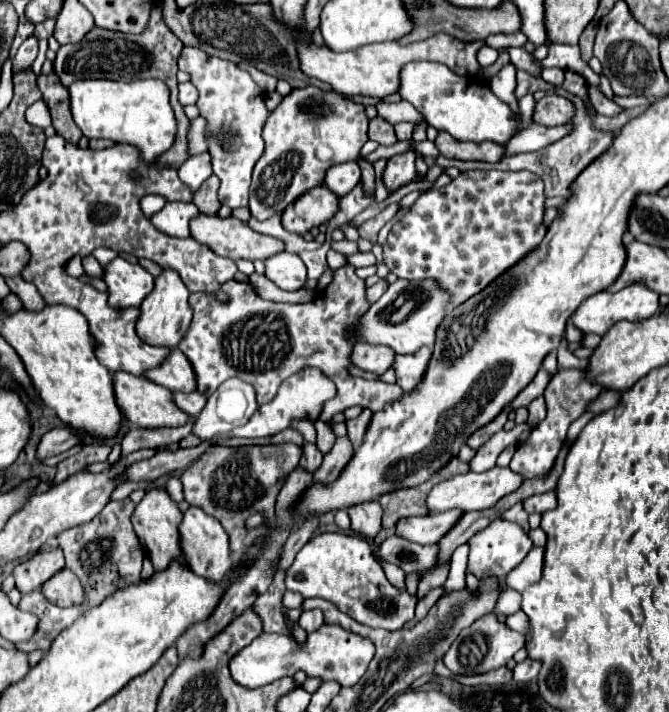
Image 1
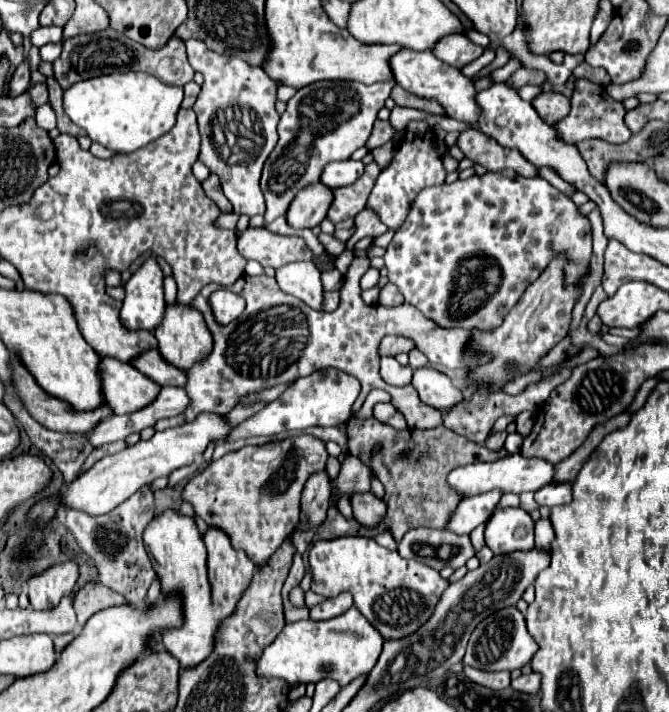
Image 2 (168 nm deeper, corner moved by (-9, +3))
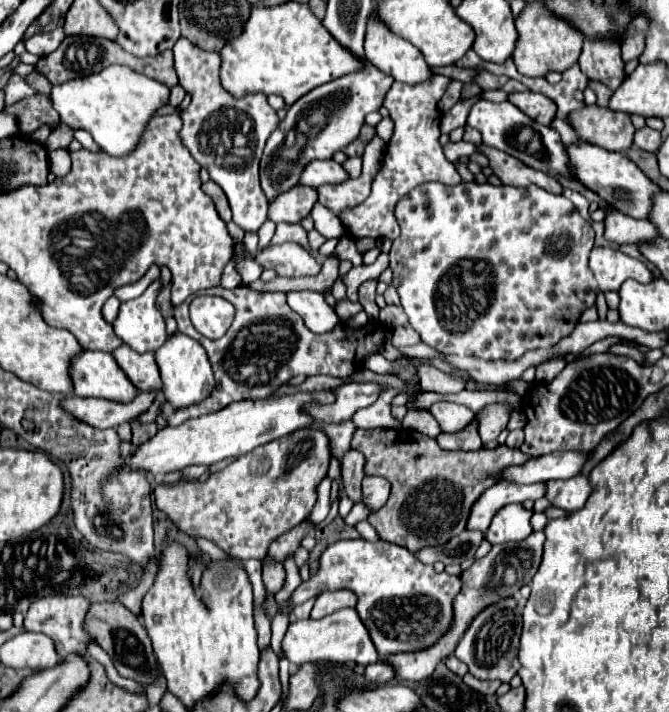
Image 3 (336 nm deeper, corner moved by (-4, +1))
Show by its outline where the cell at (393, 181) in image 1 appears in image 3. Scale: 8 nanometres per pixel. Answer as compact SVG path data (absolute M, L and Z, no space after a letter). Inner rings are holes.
M434 76L430 82L420 82L418 86L406 86L402 82L394 82L384 98L384 108L388 108L390 118L394 122L394 134L386 144L384 160L378 174L372 180L370 196L356 208L344 210L338 218L348 230L352 238L390 238L396 240L400 234L400 226L394 218L396 202L406 196L412 188L424 182L442 182L442 184L458 184L462 182L454 164L444 156L440 144L440 110L438 102L448 86L450 78Z

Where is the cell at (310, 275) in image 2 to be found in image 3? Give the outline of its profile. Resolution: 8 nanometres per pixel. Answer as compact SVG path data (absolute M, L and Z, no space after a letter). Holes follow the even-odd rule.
M310 290L288 292L288 304L296 314L302 316L306 326L316 334L330 332L334 330L334 326L340 324L340 318L334 312L334 308L328 306L324 296L318 292L310 292Z

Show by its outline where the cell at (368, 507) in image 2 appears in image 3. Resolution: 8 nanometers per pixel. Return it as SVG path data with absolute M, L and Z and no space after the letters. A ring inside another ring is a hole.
M348 450L342 456L340 466L342 466L346 496L354 502L360 502L360 498L362 498L360 484L362 484L362 478L364 478L364 456L358 450Z

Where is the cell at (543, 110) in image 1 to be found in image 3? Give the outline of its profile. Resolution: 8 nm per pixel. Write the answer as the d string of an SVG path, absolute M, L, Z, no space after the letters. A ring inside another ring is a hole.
M528 90L526 92L512 92L512 94L508 94L508 102L518 106L526 116L536 120L538 124L550 126L550 122L556 116L554 102L542 94L536 94L536 92L528 92Z

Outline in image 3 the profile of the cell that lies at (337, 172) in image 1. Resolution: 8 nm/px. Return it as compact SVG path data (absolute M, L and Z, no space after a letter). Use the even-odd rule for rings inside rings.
M314 160L306 170L302 170L300 184L320 188L322 184L334 184L334 182L344 182L348 178L346 170L334 162L334 160Z

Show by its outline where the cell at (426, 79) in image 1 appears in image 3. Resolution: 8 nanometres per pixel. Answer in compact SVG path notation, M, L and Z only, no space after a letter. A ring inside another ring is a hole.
M378 18L368 22L364 50L368 62L394 76L398 82L414 86L432 76L430 66L422 58L422 52L418 52L416 46L398 38L396 34L390 34L388 26L382 26Z

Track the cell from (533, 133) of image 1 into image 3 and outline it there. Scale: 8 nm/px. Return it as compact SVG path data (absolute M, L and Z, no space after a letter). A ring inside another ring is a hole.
M594 104L570 114L568 122L582 140L600 148L622 152L634 144L632 140L636 128L632 126L628 114L618 114Z

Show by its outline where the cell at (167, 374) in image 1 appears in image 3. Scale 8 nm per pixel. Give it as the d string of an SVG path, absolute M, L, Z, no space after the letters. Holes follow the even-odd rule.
M122 344L118 350L112 352L116 364L124 370L128 380L136 386L138 392L148 390L162 390L162 380L158 372L158 364L154 360L152 352L138 354L130 346Z

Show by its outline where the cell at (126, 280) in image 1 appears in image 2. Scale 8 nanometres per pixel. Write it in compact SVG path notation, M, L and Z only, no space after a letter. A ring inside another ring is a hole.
M147 258L125 284L121 320L133 330L153 330L163 318L163 310L163 272L155 258Z

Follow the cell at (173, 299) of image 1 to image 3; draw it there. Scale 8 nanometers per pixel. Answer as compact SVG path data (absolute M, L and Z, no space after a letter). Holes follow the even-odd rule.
M184 334L170 336L166 344L156 350L156 362L162 376L162 394L174 410L202 402L202 398L208 398L216 388L216 380L212 374L212 366L206 358L206 350L200 346L200 342L194 342Z

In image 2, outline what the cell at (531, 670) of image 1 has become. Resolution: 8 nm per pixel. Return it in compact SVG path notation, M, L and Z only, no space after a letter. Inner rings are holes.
M531 672L531 674L523 674L519 678L515 678L511 682L511 686L519 692L527 692L527 694L537 694L539 692L539 686L541 686L541 678L537 676L537 672Z

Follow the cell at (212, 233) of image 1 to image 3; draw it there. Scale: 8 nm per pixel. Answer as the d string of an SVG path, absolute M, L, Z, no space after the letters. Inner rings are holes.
M300 244L268 246L266 250L256 254L256 262L276 270L278 276L288 278L316 276L322 268L322 264L314 256L310 256L310 252L306 252Z

